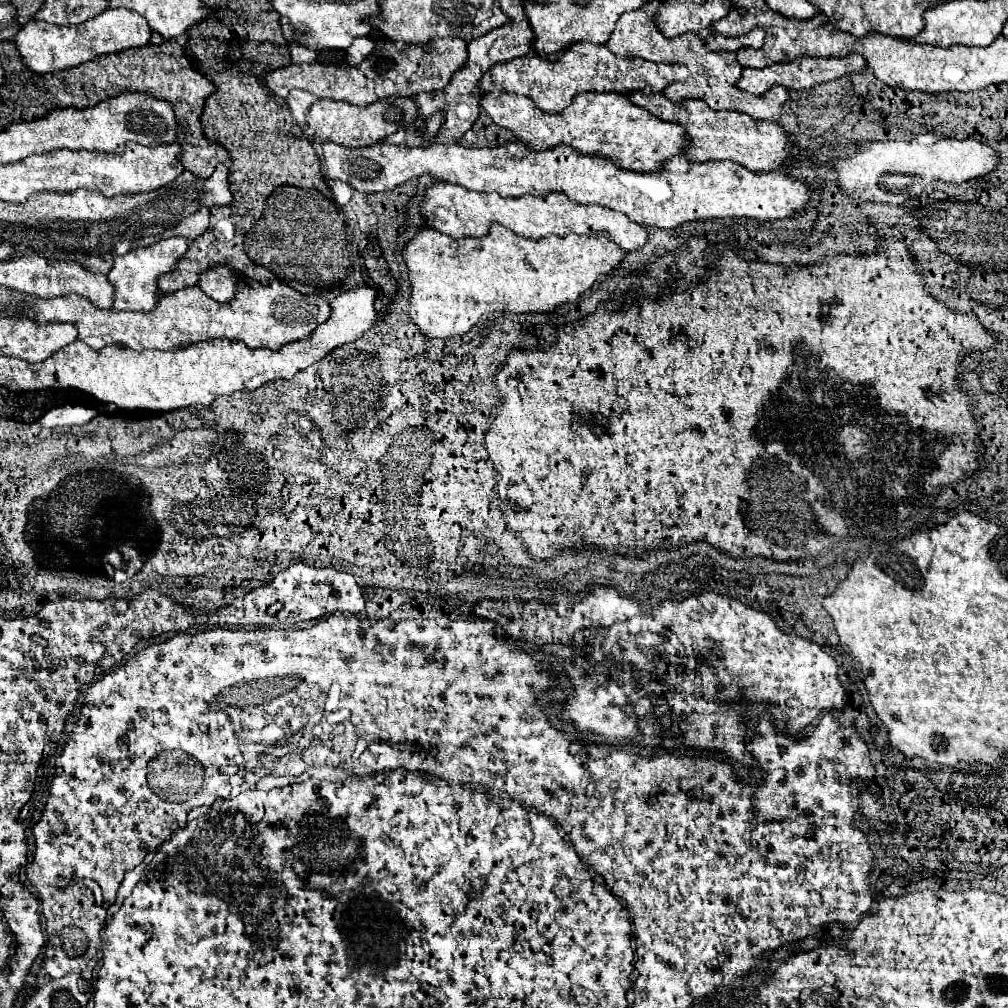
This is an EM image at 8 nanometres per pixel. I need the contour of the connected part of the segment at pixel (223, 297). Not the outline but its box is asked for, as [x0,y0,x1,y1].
[199,264,237,304]

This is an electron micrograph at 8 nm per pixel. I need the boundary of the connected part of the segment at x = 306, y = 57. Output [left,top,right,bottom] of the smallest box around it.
[289,40,317,62]

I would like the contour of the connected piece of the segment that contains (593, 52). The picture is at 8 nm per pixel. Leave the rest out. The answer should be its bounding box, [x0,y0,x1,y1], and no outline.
[483,41,689,114]

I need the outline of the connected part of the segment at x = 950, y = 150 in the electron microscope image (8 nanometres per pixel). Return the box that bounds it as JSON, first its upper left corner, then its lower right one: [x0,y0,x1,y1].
[835,138,999,204]

